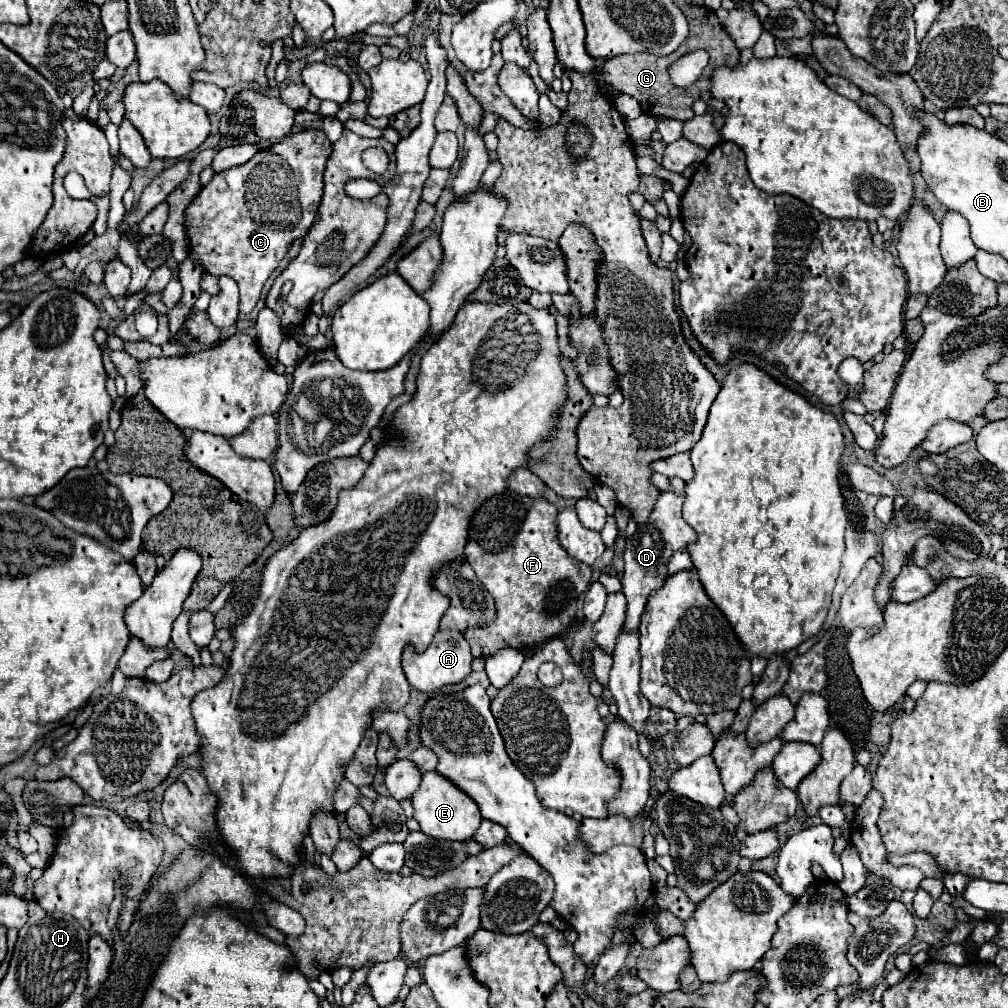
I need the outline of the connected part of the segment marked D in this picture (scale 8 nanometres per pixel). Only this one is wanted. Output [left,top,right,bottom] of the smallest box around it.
[622,478,696,634]

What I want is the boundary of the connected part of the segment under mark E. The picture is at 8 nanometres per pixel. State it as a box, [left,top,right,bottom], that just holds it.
[412,772,482,840]

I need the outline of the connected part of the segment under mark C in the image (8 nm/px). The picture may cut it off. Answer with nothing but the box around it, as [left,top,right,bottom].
[186,128,332,314]

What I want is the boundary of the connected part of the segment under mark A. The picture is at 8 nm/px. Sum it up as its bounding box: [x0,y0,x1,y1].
[402,630,472,694]

